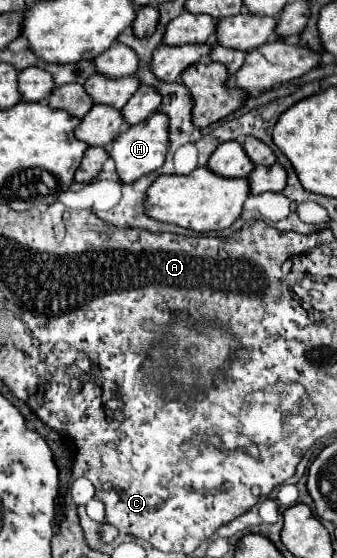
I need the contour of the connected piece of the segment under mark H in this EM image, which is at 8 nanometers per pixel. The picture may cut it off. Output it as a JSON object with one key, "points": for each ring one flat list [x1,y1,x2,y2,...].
{"points":[[151,113,149,119,145,119,143,123,137,123,135,127,121,131,109,149,109,157,117,165,121,183,135,183,143,175,157,171,165,163,165,153,167,153,167,115,157,113]]}

